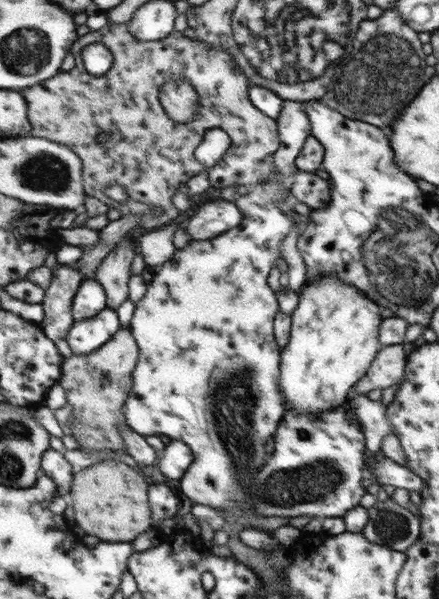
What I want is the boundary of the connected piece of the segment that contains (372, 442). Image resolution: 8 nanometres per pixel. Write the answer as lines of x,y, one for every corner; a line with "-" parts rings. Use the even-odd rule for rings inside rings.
354,394
349,402
351,414
362,422
361,429
365,434
368,450
379,453
386,434
391,434
390,425
386,420
387,405
382,404
380,400
372,402
368,396
359,394

